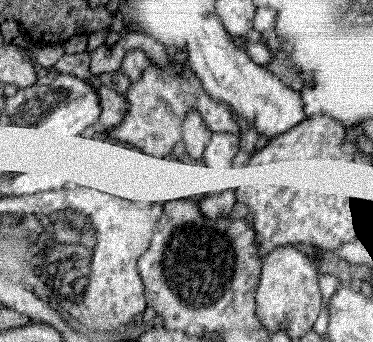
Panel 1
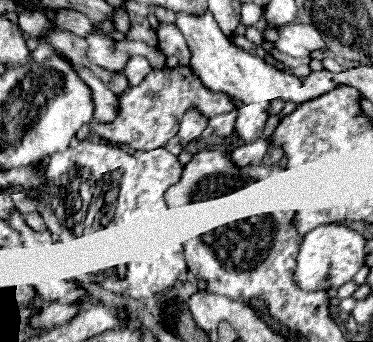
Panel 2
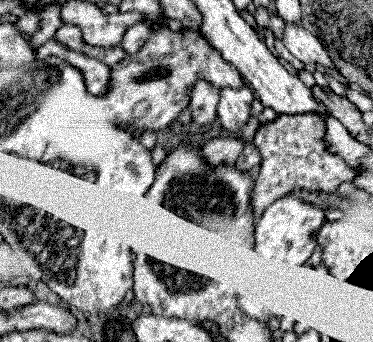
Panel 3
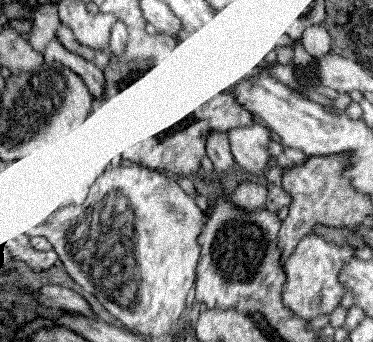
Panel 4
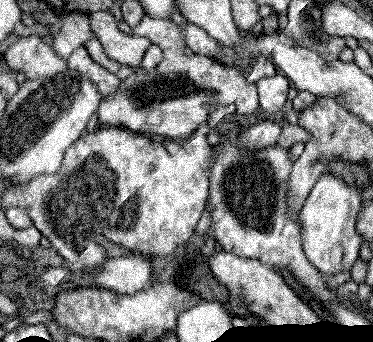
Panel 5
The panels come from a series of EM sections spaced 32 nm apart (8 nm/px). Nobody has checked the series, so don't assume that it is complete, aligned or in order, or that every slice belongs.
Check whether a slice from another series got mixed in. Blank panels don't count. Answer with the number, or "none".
none

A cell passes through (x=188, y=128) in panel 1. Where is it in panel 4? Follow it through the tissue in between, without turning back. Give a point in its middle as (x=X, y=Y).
(x=219, y=152)

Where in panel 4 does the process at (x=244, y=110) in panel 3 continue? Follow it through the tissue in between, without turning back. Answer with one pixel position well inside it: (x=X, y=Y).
(x=248, y=144)

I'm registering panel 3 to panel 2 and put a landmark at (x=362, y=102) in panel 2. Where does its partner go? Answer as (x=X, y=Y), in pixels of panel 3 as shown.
(x=334, y=126)

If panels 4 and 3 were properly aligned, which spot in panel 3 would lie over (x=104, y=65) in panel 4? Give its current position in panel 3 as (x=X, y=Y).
(x=110, y=62)

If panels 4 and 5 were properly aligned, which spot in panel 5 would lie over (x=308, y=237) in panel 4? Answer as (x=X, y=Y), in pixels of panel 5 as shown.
(x=326, y=176)

